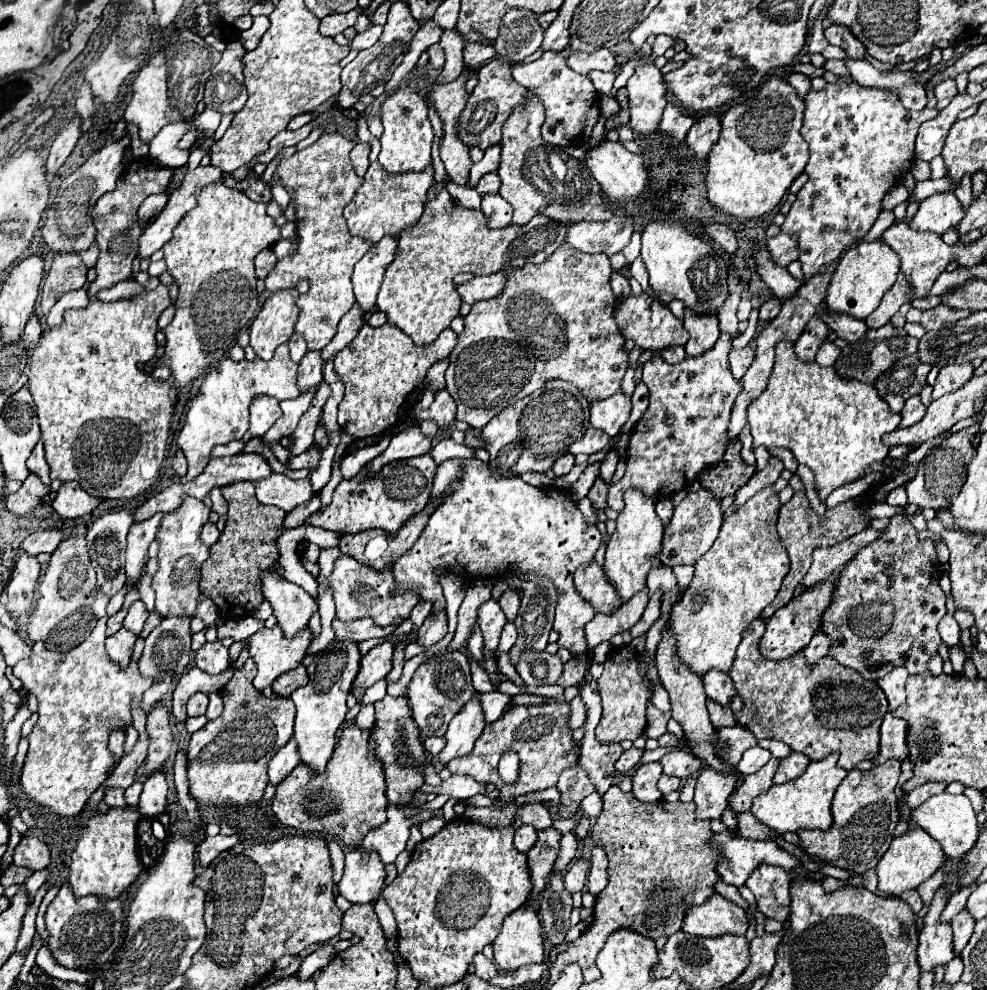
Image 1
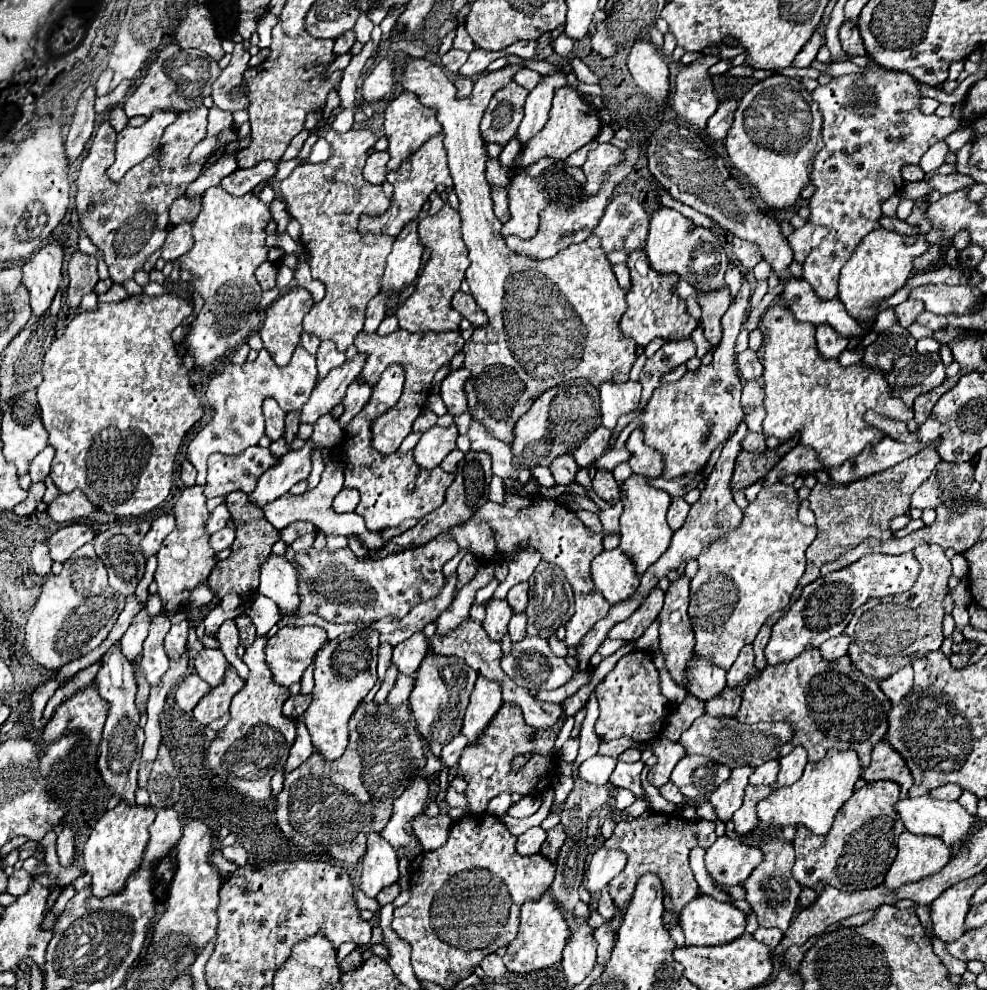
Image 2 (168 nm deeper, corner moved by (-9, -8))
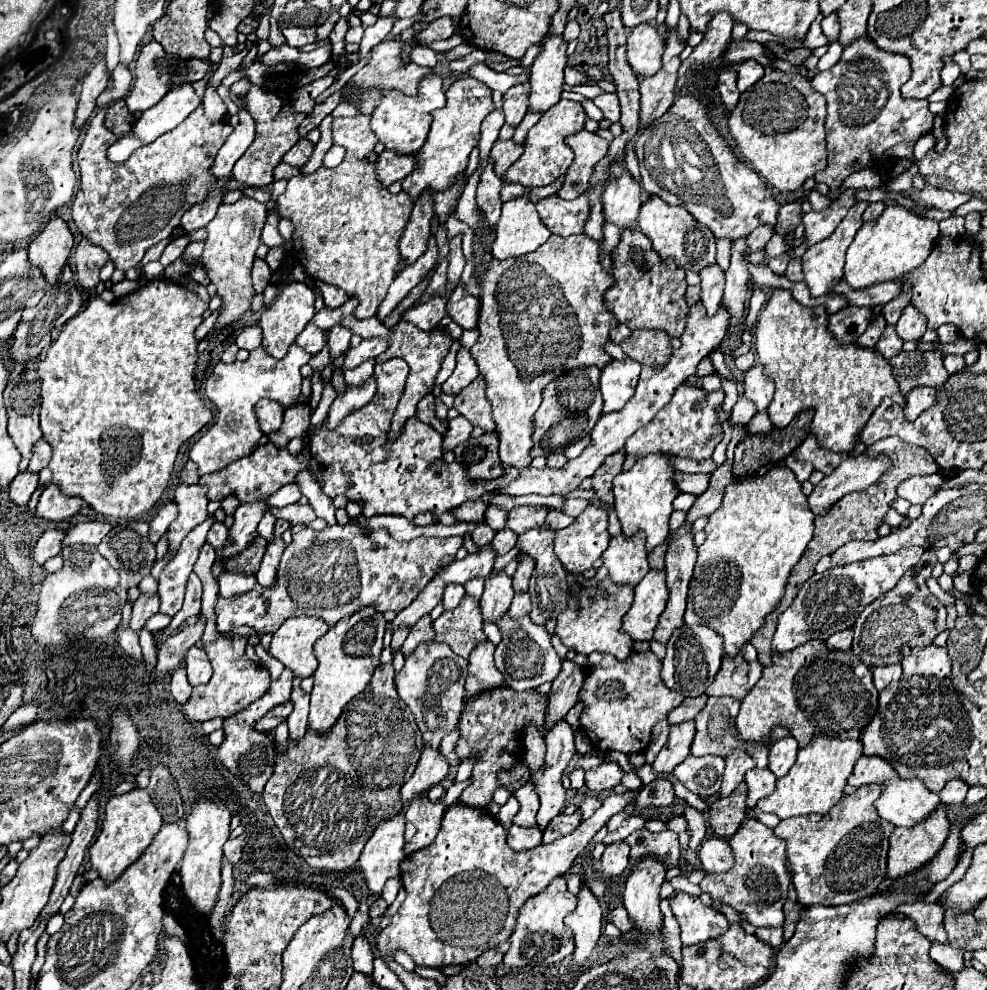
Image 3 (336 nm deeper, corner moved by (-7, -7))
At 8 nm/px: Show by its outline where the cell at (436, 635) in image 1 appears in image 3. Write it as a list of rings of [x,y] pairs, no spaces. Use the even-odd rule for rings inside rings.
[[[449,583],[449,587],[445,587],[445,591],[443,591],[443,605],[445,605],[445,609],[455,609],[461,603],[463,595],[465,595],[463,585]]]

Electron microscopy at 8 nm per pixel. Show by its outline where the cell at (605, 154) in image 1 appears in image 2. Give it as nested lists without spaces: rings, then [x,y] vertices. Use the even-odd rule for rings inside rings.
[[[597,144],[595,150],[589,152],[587,162],[583,164],[583,170],[587,174],[585,192],[595,194],[603,186],[603,180],[607,180],[607,172],[611,166],[623,162],[623,152],[613,144]]]

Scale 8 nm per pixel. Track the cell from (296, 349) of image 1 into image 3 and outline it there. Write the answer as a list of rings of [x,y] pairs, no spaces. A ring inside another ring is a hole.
[[[309,323],[309,325],[299,333],[299,337],[295,339],[295,343],[297,343],[299,347],[303,347],[307,353],[315,355],[315,353],[319,353],[319,351],[325,347],[325,333],[323,333],[323,329],[319,329],[315,323]]]

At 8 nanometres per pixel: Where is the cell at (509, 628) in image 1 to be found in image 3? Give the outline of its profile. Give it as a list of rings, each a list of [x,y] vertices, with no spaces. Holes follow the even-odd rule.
[[[515,593],[511,607],[509,607],[509,615],[511,617],[519,617],[519,615],[527,615],[531,611],[531,599],[529,593]]]

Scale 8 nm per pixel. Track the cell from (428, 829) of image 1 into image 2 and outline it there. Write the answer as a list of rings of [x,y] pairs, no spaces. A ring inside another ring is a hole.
[[[421,814],[417,816],[417,820],[411,822],[411,826],[415,836],[419,836],[423,850],[437,850],[447,842],[453,820],[447,814],[439,814],[437,818],[429,818]]]

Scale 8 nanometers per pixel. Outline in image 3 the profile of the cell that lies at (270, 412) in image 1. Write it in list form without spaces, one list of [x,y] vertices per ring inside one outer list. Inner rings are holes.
[[[261,399],[255,407],[255,415],[257,415],[259,427],[265,435],[277,431],[283,423],[283,407],[271,399]]]

